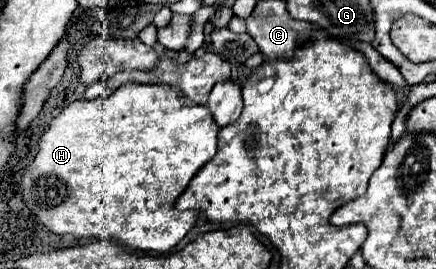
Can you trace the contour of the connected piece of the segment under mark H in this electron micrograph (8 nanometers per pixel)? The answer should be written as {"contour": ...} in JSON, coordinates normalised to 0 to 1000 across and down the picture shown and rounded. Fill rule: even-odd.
{"contour":[[[289,309],[289,316],[275,316],[248,361],[229,361],[229,368],[211,368],[211,375],[197,375],[197,368],[170,375],[170,383],[151,390],[133,435],[119,442],[115,472],[101,487],[101,502],[87,524],[87,576],[78,584],[78,599],[60,621],[60,643],[50,651],[50,740],[64,762],[64,777],[83,799],[83,814],[128,874],[161,866],[179,888],[248,888],[248,896],[275,903],[275,911],[284,911],[294,926],[312,926],[312,933],[385,941],[445,844],[445,829],[454,814],[454,784],[408,784],[408,777],[399,777],[399,747],[431,695],[436,665],[459,636],[459,621],[468,621],[477,606],[477,591],[486,591],[495,576],[495,561],[500,561],[500,472],[477,413],[477,398],[431,383],[404,323]]]}

